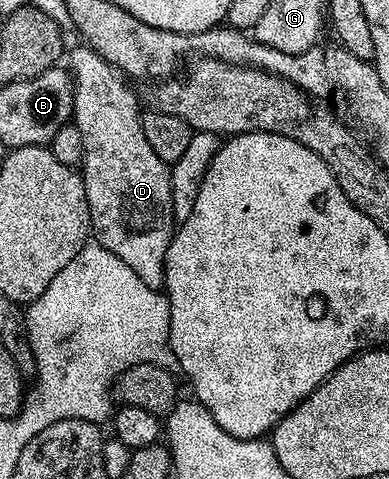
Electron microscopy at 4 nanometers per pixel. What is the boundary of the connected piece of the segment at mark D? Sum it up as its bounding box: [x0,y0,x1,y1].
[70,47,178,289]

